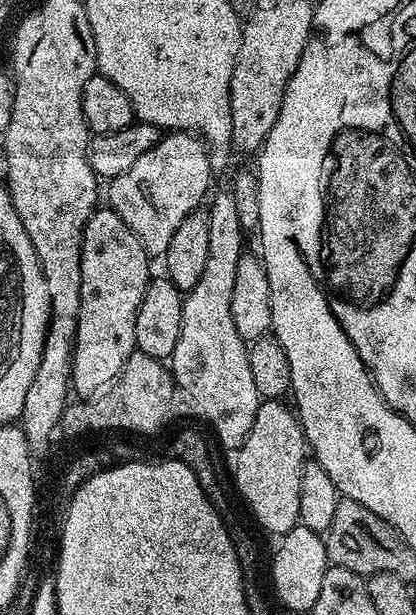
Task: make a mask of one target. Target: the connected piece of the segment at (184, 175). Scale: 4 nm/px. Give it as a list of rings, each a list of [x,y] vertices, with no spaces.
[[[170,131],[159,136],[156,147],[144,151],[124,175],[109,182],[108,205],[128,223],[132,235],[140,239],[147,254],[164,255],[168,243],[172,243],[172,235],[176,235],[176,227],[207,200],[211,192],[210,176],[210,155],[202,138],[189,131]]]

